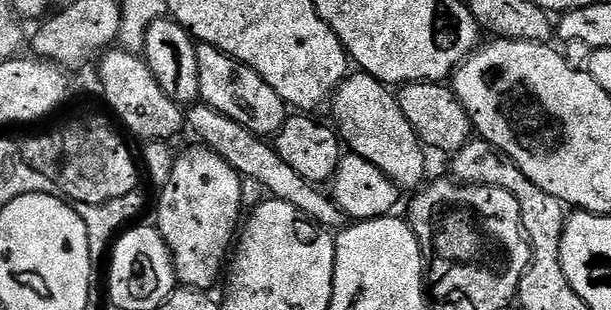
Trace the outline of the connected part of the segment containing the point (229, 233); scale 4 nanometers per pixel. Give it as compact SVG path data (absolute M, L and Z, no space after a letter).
M193 146L175 158L171 177L161 186L156 226L174 259L177 282L193 291L209 292L221 275L223 278L228 256L240 231L240 220L244 215L243 178L212 149Z

